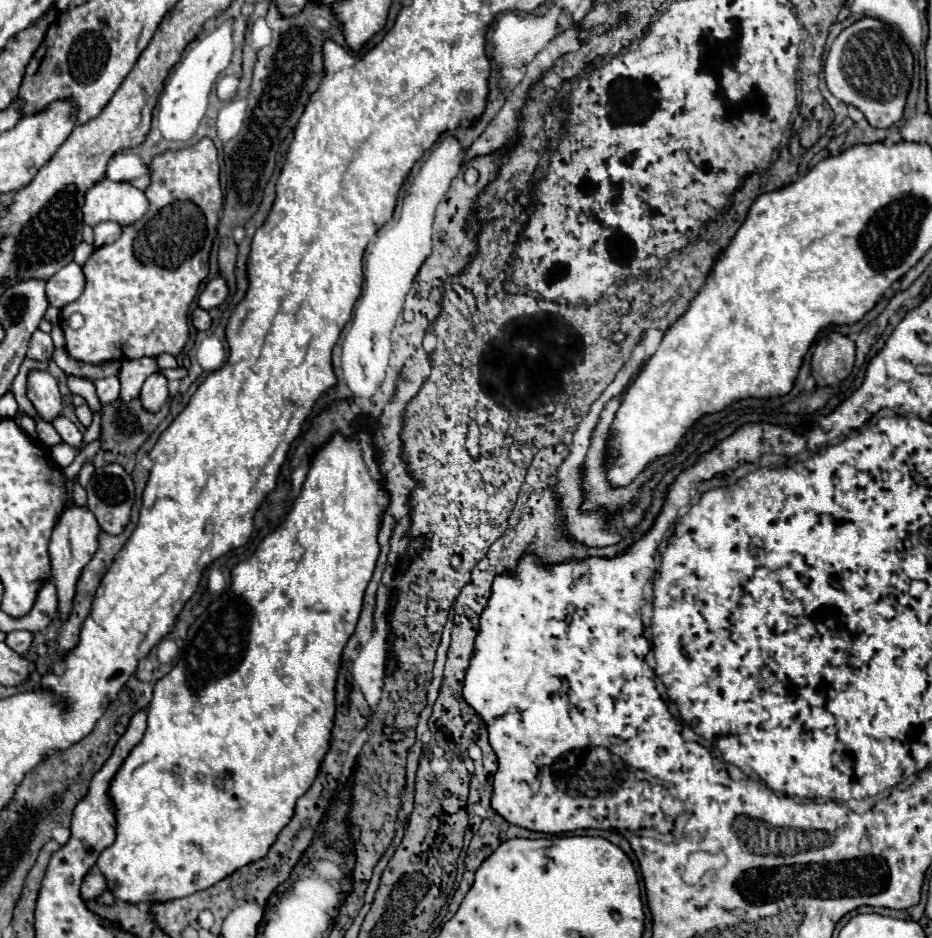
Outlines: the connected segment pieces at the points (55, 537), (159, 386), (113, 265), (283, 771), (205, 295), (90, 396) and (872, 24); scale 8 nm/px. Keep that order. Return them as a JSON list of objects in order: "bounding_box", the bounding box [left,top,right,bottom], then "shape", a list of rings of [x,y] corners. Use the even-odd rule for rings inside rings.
[{"bounding_box":[49,504,99,620],"shape":[[[71,504],[69,508],[65,508],[61,512],[59,522],[53,528],[51,534],[51,544],[49,544],[49,554],[51,554],[51,568],[53,568],[53,580],[57,584],[57,596],[59,596],[59,616],[65,620],[69,616],[71,610],[71,600],[75,596],[75,584],[77,578],[83,570],[83,566],[87,564],[87,560],[91,560],[91,556],[97,550],[97,534],[99,534],[99,524],[93,516],[93,512],[87,506],[77,506]]]},{"bounding_box":[139,372,169,412],"shape":[[[159,372],[151,374],[145,380],[145,384],[141,388],[141,394],[139,394],[139,398],[143,402],[143,408],[147,408],[149,412],[157,412],[165,404],[167,396],[169,396],[167,378],[163,374],[159,374]]]},{"bounding_box":[61,138,223,364],"shape":[[[201,138],[195,146],[167,150],[165,154],[155,156],[149,168],[153,172],[151,186],[145,192],[151,206],[149,212],[137,224],[125,226],[115,244],[105,244],[89,256],[83,266],[87,278],[83,294],[61,310],[61,328],[67,340],[65,348],[75,360],[101,364],[109,360],[159,356],[161,352],[177,356],[189,338],[187,310],[199,290],[199,284],[209,272],[209,250],[217,230],[217,214],[223,204],[217,148],[209,138]],[[73,312],[79,312],[85,318],[85,324],[79,330],[73,330],[67,324]]]},{"bounding_box":[97,418,389,904],"shape":[[[357,418],[357,422],[365,424],[363,432],[353,436],[344,436],[337,432],[323,448],[319,448],[319,452],[311,462],[309,474],[303,482],[301,494],[297,496],[285,522],[261,540],[259,548],[251,558],[239,562],[233,568],[229,590],[217,596],[209,604],[209,608],[193,622],[185,646],[181,650],[179,662],[173,666],[173,670],[167,676],[163,676],[155,684],[143,740],[129,752],[119,772],[113,776],[113,782],[109,784],[109,798],[113,802],[115,820],[117,820],[117,828],[115,828],[117,838],[109,848],[103,850],[103,854],[97,860],[97,868],[103,872],[107,880],[107,890],[117,900],[139,904],[139,902],[167,902],[175,898],[185,898],[199,890],[211,888],[223,878],[231,876],[235,870],[263,858],[271,848],[271,844],[275,842],[281,828],[289,824],[297,798],[301,798],[313,784],[319,770],[319,762],[329,750],[331,726],[335,716],[335,680],[341,666],[341,652],[359,620],[363,592],[373,576],[375,562],[379,556],[377,534],[381,528],[381,516],[389,504],[389,496],[381,488],[381,472],[377,464],[376,450],[373,448],[373,435],[369,430],[373,420]],[[197,772],[205,774],[205,782],[199,782],[195,778]],[[177,778],[183,780],[183,786],[175,782]]]},{"bounding_box":[197,278,227,310],"shape":[[[213,278],[213,280],[205,286],[205,290],[201,292],[197,304],[199,304],[199,308],[203,308],[203,310],[211,310],[211,308],[219,306],[219,304],[225,300],[225,296],[227,296],[227,284],[225,284],[225,280],[223,280],[223,278]]]},{"bounding_box":[67,376,101,412],"shape":[[[69,376],[67,380],[67,386],[73,394],[79,394],[85,398],[85,402],[89,404],[91,412],[101,412],[101,402],[97,398],[97,392],[95,392],[95,386],[91,380],[85,380],[85,378],[75,378],[75,376]]]},{"bounding_box":[825,18,913,128],"shape":[[[861,18],[845,28],[825,60],[825,80],[829,92],[859,108],[873,128],[889,128],[903,118],[907,92],[913,76],[913,54],[899,32],[881,20]]]}]

